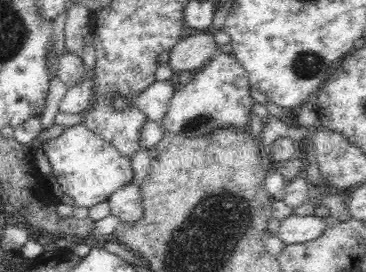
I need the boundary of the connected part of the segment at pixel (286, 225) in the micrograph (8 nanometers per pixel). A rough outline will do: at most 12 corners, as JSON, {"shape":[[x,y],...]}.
{"shape":[[314,214],[279,222],[286,246],[316,239],[328,227]]}

